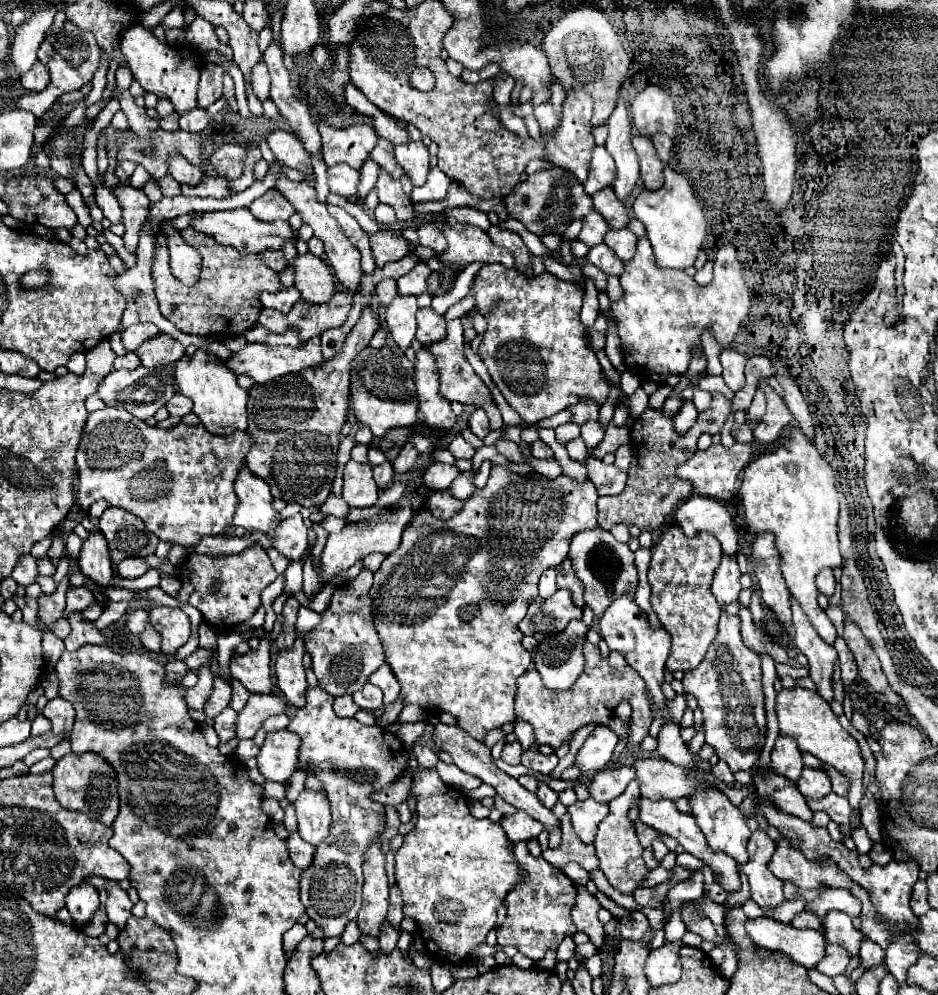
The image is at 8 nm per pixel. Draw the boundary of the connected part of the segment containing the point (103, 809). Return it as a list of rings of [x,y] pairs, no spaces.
[[[86,752],[82,756],[68,754],[60,760],[56,760],[56,766],[52,768],[54,782],[52,790],[56,794],[56,800],[70,810],[86,812],[86,816],[112,826],[114,818],[118,816],[118,780],[114,768],[98,754]]]

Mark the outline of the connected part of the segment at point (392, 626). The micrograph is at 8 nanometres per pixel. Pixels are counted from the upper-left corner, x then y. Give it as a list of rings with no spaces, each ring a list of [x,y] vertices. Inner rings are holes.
[[[492,466],[486,488],[476,490],[468,500],[464,500],[464,508],[460,514],[452,516],[450,520],[438,520],[432,514],[428,514],[424,508],[414,514],[410,526],[406,526],[406,530],[402,534],[402,542],[400,542],[398,550],[394,550],[390,556],[386,556],[382,566],[374,572],[374,584],[370,588],[374,626],[380,636],[382,646],[384,646],[386,664],[390,666],[390,670],[394,672],[394,676],[402,688],[400,698],[404,700],[404,704],[416,704],[428,712],[440,710],[440,712],[454,716],[458,726],[462,726],[462,730],[466,734],[470,734],[472,738],[476,738],[478,742],[484,742],[484,738],[490,730],[502,728],[502,724],[516,720],[516,716],[514,716],[516,678],[522,676],[532,664],[530,652],[522,646],[524,634],[520,632],[518,622],[526,616],[526,610],[528,610],[528,604],[532,602],[532,598],[538,596],[540,574],[548,568],[556,568],[568,556],[570,540],[576,532],[590,530],[596,526],[596,500],[598,500],[598,490],[590,480],[580,484],[574,478],[568,478],[564,474],[550,480],[538,472],[530,472],[530,474],[522,476],[522,474],[512,472],[508,466]]]

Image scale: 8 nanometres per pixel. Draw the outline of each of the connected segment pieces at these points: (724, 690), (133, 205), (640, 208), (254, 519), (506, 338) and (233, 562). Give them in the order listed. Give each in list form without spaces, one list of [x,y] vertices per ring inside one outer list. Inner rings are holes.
[[[722,614],[718,636],[710,644],[704,660],[690,672],[684,672],[682,686],[684,692],[698,700],[698,706],[704,712],[706,742],[716,750],[718,758],[724,760],[732,772],[752,770],[766,738],[766,712],[760,656],[742,644],[738,616]]]
[[[118,182],[116,188],[116,198],[122,206],[124,212],[124,246],[130,254],[136,254],[136,246],[138,246],[138,236],[140,236],[140,228],[148,216],[148,208],[150,208],[150,200],[146,198],[144,192],[132,188],[132,186],[124,186],[122,182]]]
[[[664,186],[656,192],[642,190],[636,198],[632,210],[636,218],[646,226],[646,236],[654,248],[654,256],[660,268],[684,270],[694,266],[698,252],[704,248],[704,238],[710,232],[710,222],[706,218],[704,206],[700,206],[698,194],[674,194],[676,198],[666,198]]]
[[[242,468],[234,490],[238,496],[238,508],[232,524],[242,526],[244,530],[270,532],[274,528],[272,522],[278,520],[278,512],[272,508],[272,494],[268,484],[250,476],[248,468]]]
[[[486,264],[474,280],[476,310],[488,322],[478,356],[486,364],[492,382],[502,392],[506,402],[528,424],[550,418],[574,405],[578,400],[598,400],[604,404],[608,394],[608,382],[602,380],[602,368],[594,350],[586,342],[586,328],[580,322],[580,308],[584,292],[572,282],[564,282],[554,274],[542,274],[538,278],[522,276],[518,270],[502,268],[500,264]]]
[[[258,544],[234,556],[204,556],[204,562],[202,558],[196,560],[192,556],[186,564],[180,566],[180,580],[196,586],[188,602],[202,612],[206,624],[210,624],[216,632],[232,630],[238,622],[252,618],[260,606],[262,590],[274,582],[276,576],[278,574],[272,568],[266,550]]]

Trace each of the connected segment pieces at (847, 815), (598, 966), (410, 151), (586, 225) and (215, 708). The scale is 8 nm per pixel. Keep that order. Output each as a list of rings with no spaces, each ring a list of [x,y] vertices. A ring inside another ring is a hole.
[[[830,792],[826,798],[822,800],[808,800],[810,810],[822,810],[826,812],[836,824],[850,824],[850,818],[856,814],[856,824],[860,826],[860,812],[854,812],[852,806],[848,804],[848,798],[838,796],[834,792]]]
[[[576,954],[576,958],[586,962],[586,968],[588,968],[588,972],[590,972],[592,978],[600,978],[600,976],[602,976],[602,960],[600,960],[598,954],[594,954],[594,956],[590,956],[590,958],[582,958],[582,956]]]
[[[408,142],[396,146],[396,160],[404,168],[406,176],[412,180],[412,186],[422,186],[430,170],[430,154],[422,142]]]
[[[592,210],[592,212],[582,220],[582,230],[580,230],[580,234],[578,234],[578,240],[582,240],[588,248],[592,248],[592,246],[604,242],[604,236],[608,234],[608,230],[610,230],[610,226],[608,226],[608,222],[604,220],[604,216]]]
[[[214,676],[214,686],[212,686],[212,694],[208,698],[208,702],[204,704],[204,712],[208,718],[216,718],[228,704],[230,704],[230,684],[226,680],[222,680],[220,676]]]

